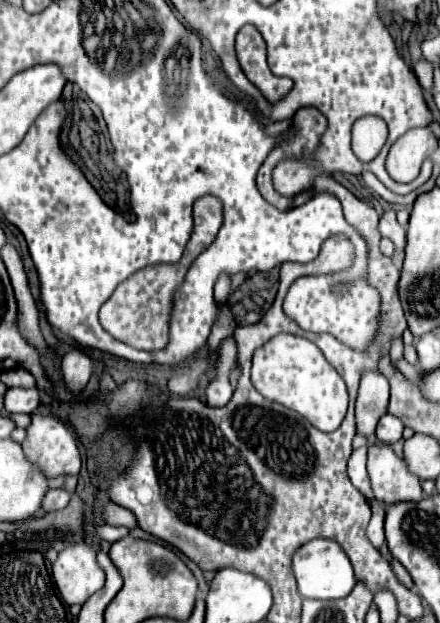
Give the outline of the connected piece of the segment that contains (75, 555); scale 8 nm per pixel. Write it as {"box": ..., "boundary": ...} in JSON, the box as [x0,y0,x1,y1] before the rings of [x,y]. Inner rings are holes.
{"box":[53,544,105,606],"boundary":[[[89,544],[69,546],[59,552],[53,564],[53,578],[59,595],[67,606],[83,604],[105,584],[105,574],[95,560],[95,550]]]}

